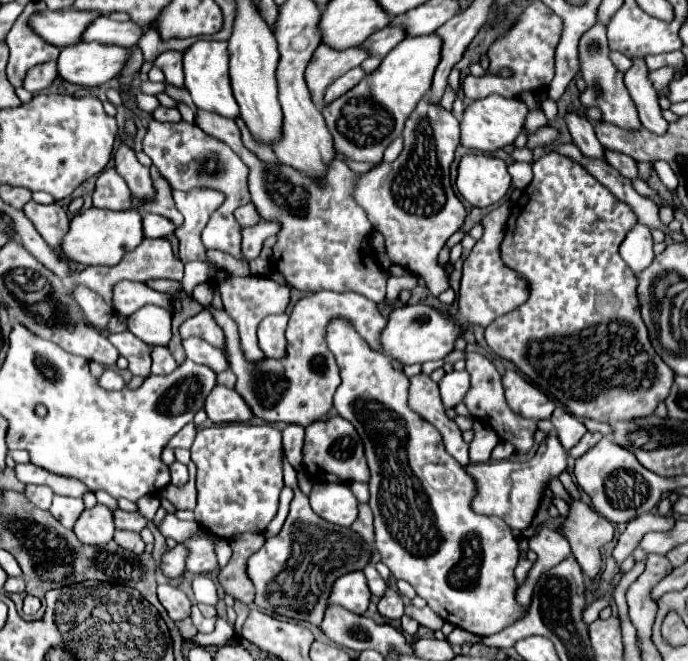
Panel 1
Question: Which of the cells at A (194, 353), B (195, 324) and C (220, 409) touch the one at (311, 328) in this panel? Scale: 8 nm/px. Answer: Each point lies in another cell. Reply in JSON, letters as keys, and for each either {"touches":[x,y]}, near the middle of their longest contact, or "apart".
{"A":{"touches":[227,359]},"B":{"touches":[219,325]},"C":{"touches":[244,401]}}

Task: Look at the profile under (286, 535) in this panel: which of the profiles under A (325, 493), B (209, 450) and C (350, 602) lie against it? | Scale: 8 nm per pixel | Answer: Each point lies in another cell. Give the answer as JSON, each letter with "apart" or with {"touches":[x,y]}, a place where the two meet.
{"A":{"touches":[322,517]},"B":{"touches":[282,471]},"C":{"touches":[336,579]}}

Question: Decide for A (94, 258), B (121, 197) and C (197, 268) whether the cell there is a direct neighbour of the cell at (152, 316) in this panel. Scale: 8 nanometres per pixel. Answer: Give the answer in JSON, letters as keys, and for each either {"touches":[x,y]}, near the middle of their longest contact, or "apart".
{"A":"apart","B":"apart","C":"apart"}

